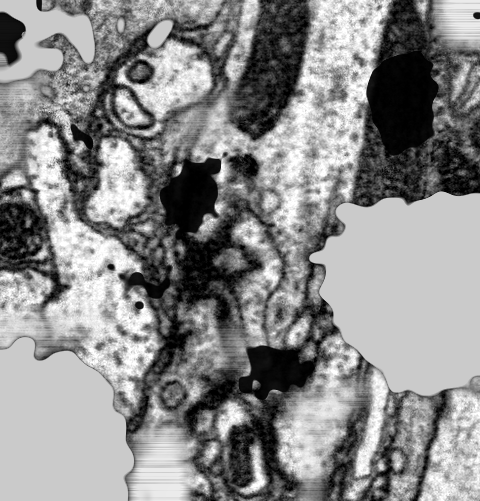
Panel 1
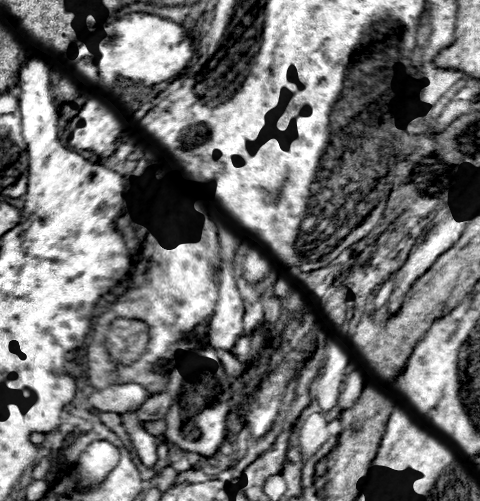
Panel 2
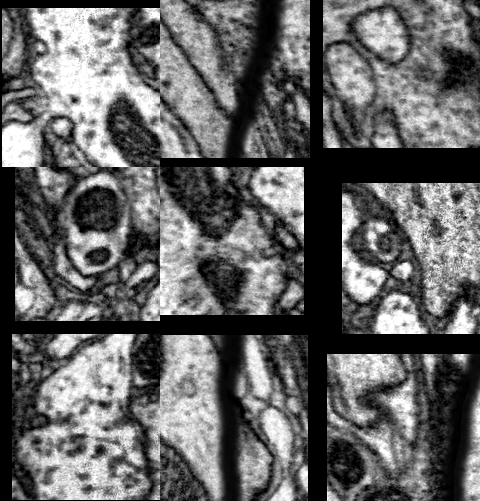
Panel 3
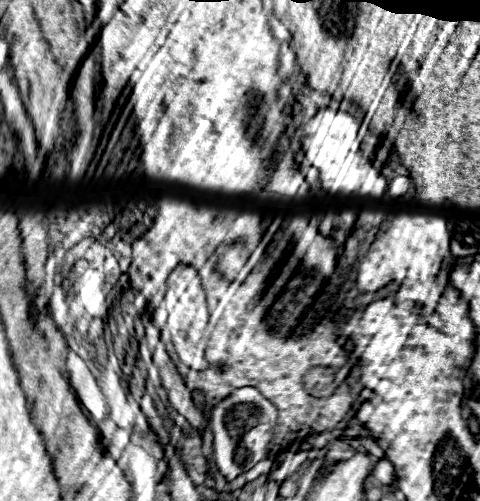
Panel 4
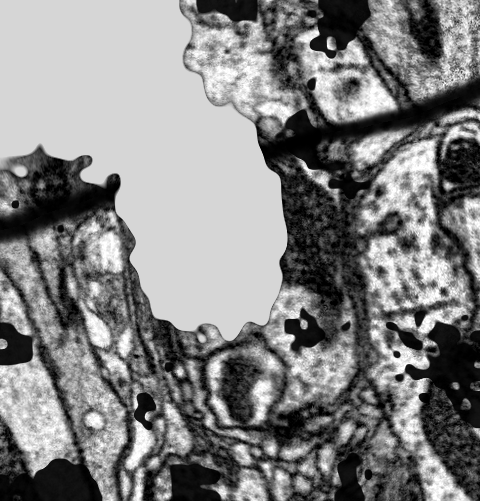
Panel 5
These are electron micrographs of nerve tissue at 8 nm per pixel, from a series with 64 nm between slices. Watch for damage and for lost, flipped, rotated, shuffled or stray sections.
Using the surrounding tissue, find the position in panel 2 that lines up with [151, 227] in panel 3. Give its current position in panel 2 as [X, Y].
[144, 402]

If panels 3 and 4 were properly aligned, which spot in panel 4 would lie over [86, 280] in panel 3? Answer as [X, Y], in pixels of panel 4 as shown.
[234, 481]

